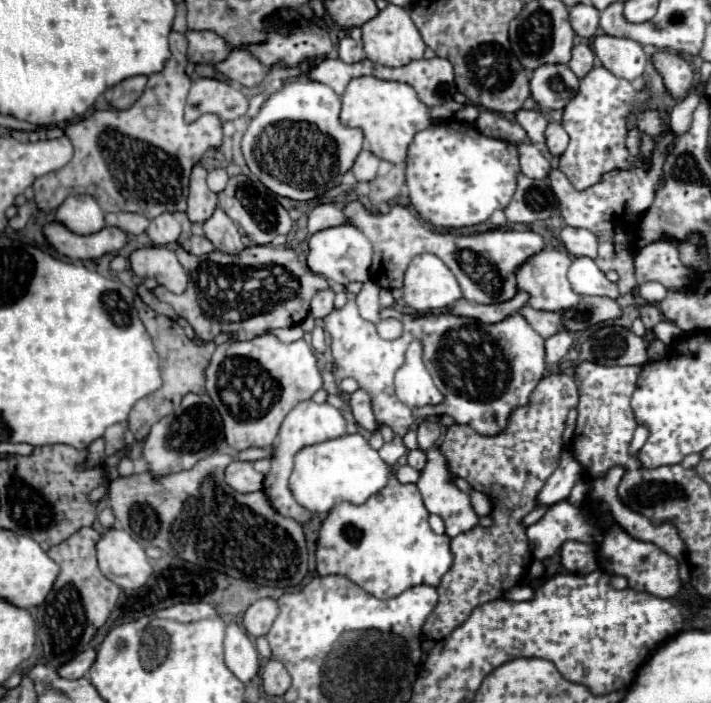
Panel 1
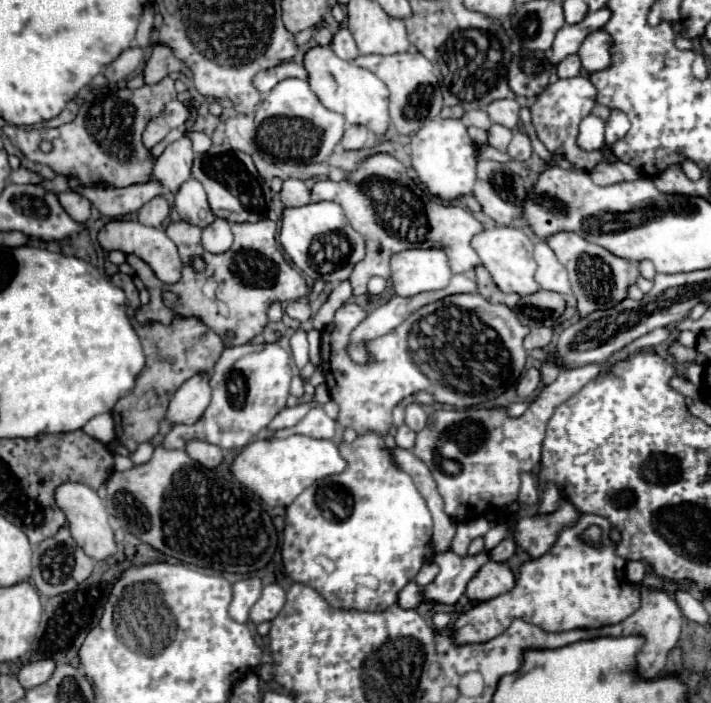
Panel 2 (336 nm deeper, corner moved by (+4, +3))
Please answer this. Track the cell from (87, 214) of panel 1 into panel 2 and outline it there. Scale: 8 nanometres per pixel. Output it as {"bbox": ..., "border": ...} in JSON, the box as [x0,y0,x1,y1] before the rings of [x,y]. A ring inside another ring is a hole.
{"bbox":[59,192,91,224],"border":[[[61,192],[59,194],[59,202],[65,208],[65,212],[79,224],[87,222],[91,216],[91,202],[87,198],[83,198],[77,192]]]}

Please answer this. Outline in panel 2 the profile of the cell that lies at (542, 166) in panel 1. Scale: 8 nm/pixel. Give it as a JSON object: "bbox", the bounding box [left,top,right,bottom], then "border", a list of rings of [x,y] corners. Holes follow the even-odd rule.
{"bbox":[487,124,513,152],"border":[[[493,124],[493,126],[487,130],[487,136],[489,136],[489,138],[487,138],[487,144],[489,144],[489,146],[505,152],[507,146],[509,146],[509,142],[511,142],[511,138],[513,138],[513,132],[511,132],[509,128],[505,128],[505,126]]]}

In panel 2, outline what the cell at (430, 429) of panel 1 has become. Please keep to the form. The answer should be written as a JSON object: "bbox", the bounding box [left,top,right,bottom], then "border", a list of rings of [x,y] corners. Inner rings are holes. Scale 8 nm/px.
{"bbox":[405,402,427,432],"border":[[[417,402],[407,404],[407,408],[405,408],[405,424],[411,430],[415,430],[415,432],[423,430],[425,424],[427,424],[427,412],[425,412],[425,408],[421,404],[417,404]]]}

